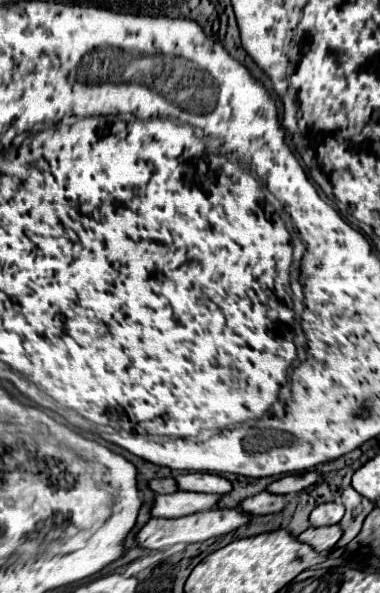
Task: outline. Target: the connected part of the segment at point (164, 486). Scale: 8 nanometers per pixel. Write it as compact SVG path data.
M156 478L156 480L150 480L148 486L154 494L172 494L172 492L176 492L174 478Z

